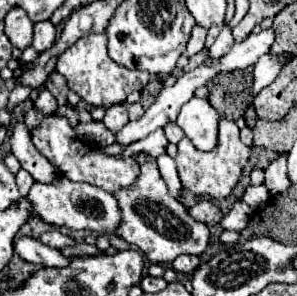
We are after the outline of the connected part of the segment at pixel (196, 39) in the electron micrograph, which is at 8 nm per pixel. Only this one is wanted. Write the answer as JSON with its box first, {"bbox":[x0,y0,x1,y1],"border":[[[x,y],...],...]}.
{"bbox":[186,25,206,57],"border":[[[196,25],[194,29],[192,29],[192,35],[190,35],[190,41],[188,41],[188,49],[186,49],[186,55],[188,57],[192,57],[194,53],[198,53],[202,47],[204,47],[204,41],[206,41],[206,29],[204,27],[200,27],[200,25]]]}

